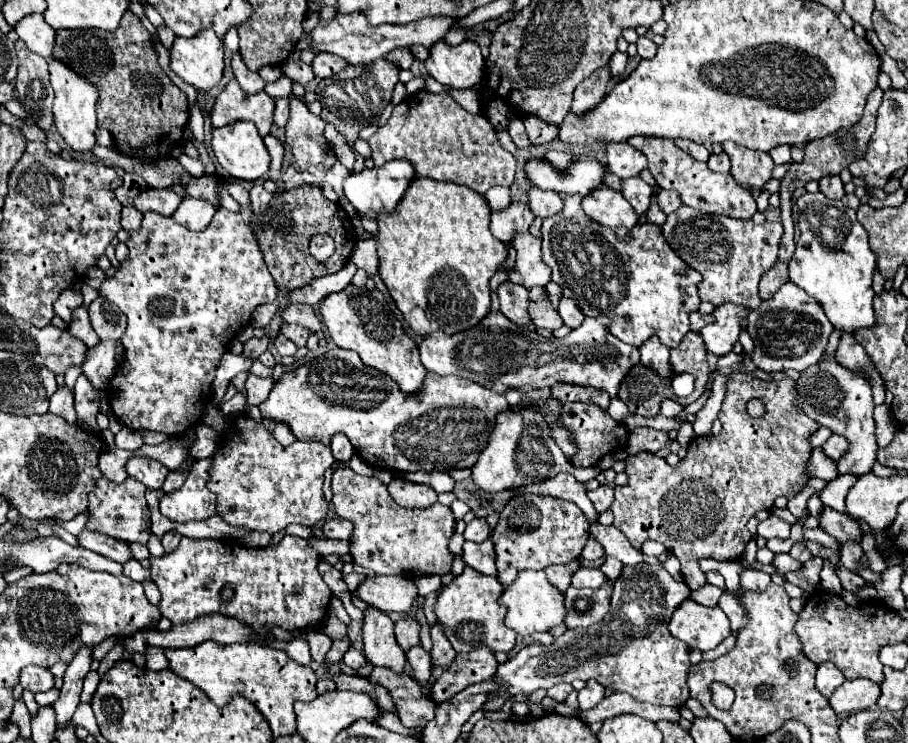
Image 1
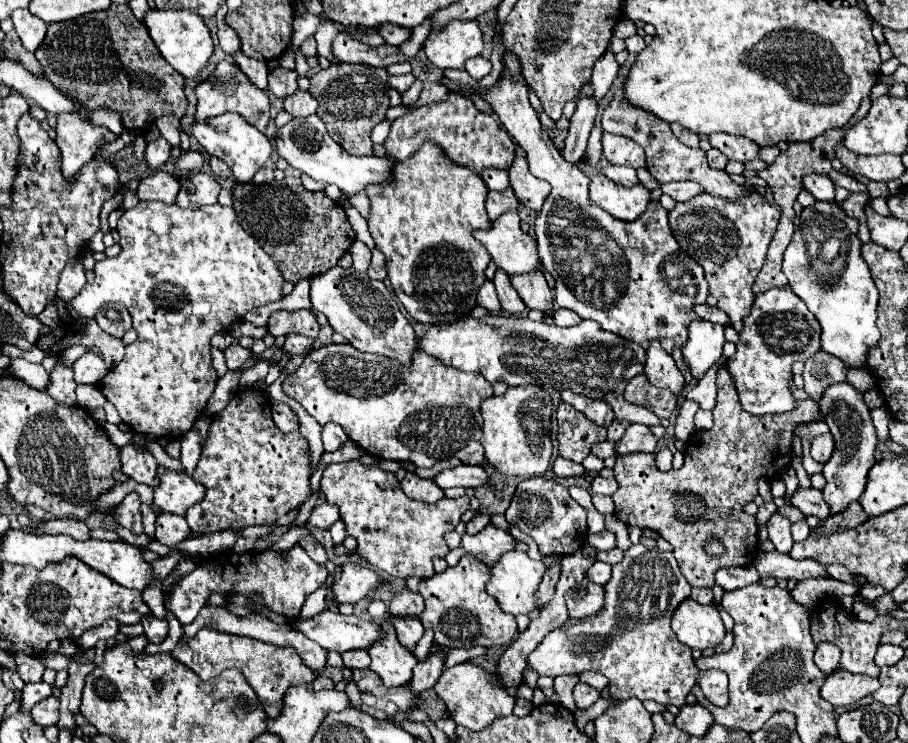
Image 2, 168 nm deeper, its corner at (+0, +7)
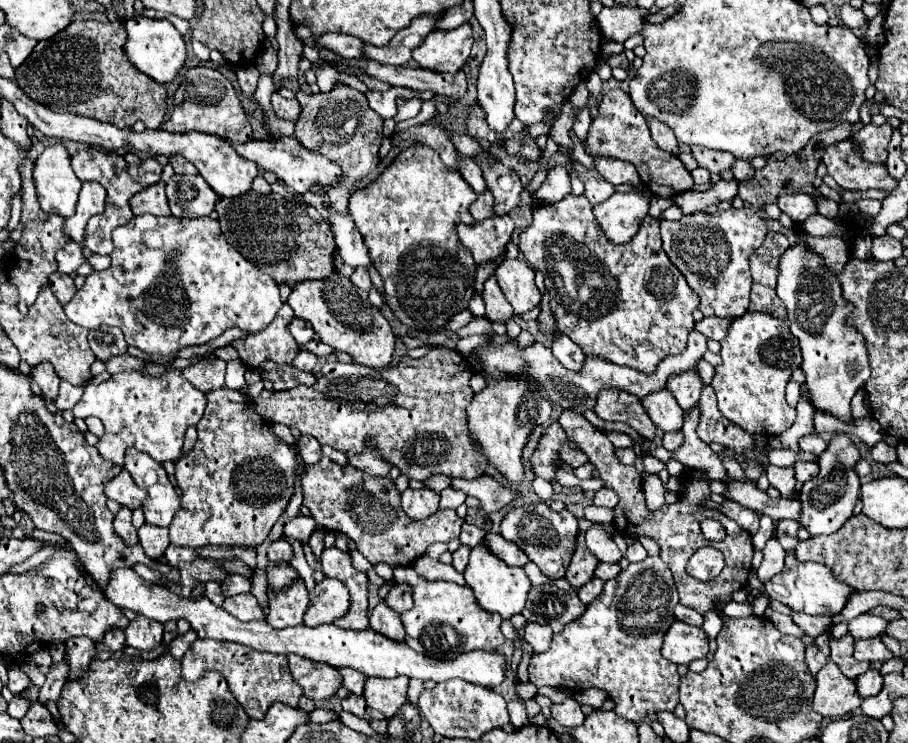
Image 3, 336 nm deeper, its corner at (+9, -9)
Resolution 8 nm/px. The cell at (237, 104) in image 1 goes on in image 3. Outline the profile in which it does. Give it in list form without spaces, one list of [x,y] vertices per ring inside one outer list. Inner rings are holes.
[[[196,66],[190,68],[178,90],[174,92],[174,112],[168,118],[168,122],[162,122],[162,130],[166,132],[208,132],[208,134],[218,134],[218,136],[228,136],[230,140],[252,140],[252,128],[250,122],[244,114],[244,108],[238,100],[238,94],[234,86],[228,82],[228,78],[210,66]]]

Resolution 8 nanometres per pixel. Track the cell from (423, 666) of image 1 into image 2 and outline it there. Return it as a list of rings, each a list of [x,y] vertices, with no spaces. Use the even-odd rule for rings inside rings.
[[[391,618],[391,622],[397,630],[399,642],[413,652],[423,636],[423,624],[419,622],[419,618]]]

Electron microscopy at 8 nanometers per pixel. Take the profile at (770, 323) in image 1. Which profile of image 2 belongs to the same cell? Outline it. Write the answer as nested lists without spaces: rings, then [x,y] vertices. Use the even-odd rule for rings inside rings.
[[[787,284],[771,288],[755,298],[753,310],[745,318],[745,326],[739,336],[741,340],[737,342],[737,352],[729,358],[727,368],[739,390],[743,410],[757,416],[789,412],[795,406],[789,390],[789,380],[793,378],[791,366],[797,360],[807,360],[821,348],[821,324]],[[775,326],[781,326],[783,336],[773,332],[777,330]]]

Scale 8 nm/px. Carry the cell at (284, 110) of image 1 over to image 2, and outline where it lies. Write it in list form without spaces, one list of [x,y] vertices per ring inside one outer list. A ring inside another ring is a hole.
[[[275,68],[269,74],[269,90],[277,96],[277,98],[287,98],[291,94],[297,92],[297,72],[285,70],[285,68]]]

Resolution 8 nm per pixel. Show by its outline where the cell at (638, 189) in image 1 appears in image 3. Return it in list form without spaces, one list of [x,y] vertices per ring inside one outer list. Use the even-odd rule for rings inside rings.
[[[590,178],[586,180],[586,192],[584,196],[590,200],[590,204],[600,204],[608,200],[614,194],[614,186],[608,184],[604,178]]]

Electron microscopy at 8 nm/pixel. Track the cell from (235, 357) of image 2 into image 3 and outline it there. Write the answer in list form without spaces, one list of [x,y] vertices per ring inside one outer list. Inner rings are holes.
[[[198,360],[196,364],[190,364],[188,368],[180,370],[182,378],[188,380],[200,392],[222,388],[224,372],[226,372],[224,360]]]

